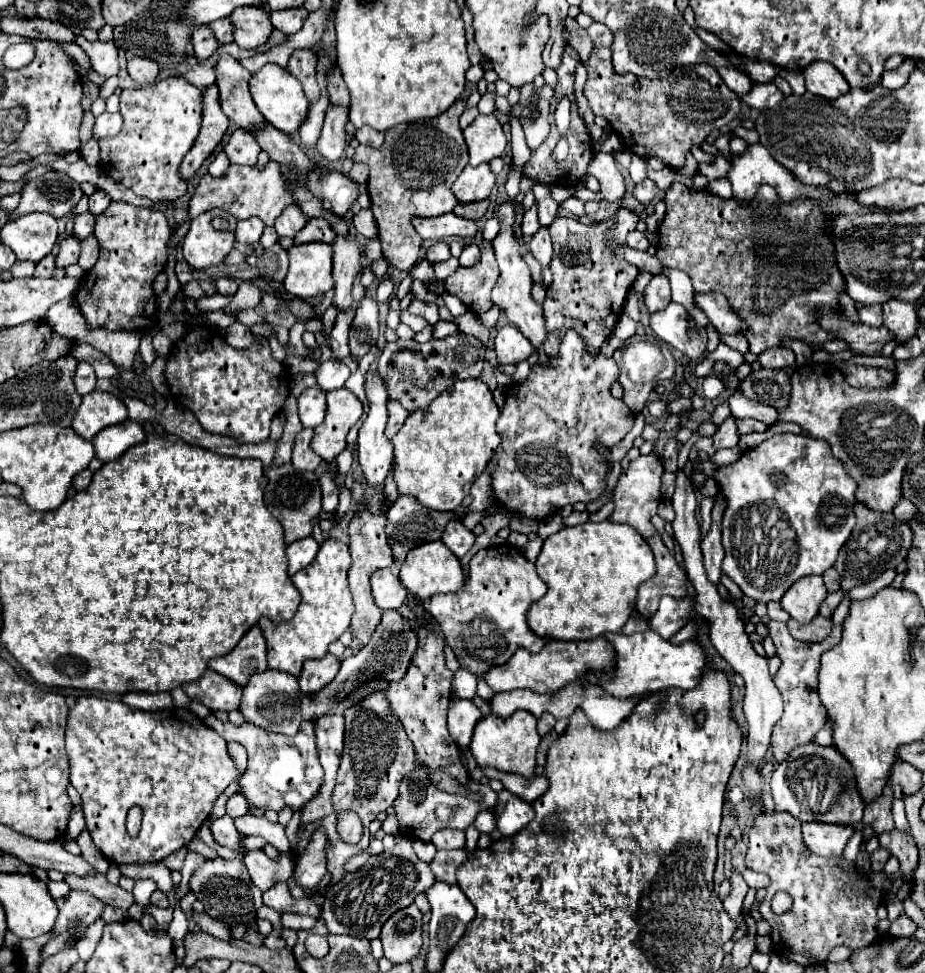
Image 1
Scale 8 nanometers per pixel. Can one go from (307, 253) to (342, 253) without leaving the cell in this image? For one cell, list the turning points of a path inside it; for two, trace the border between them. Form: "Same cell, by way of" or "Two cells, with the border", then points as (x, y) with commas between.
Two cells, with the border (331, 244), (333, 250), (333, 290)

